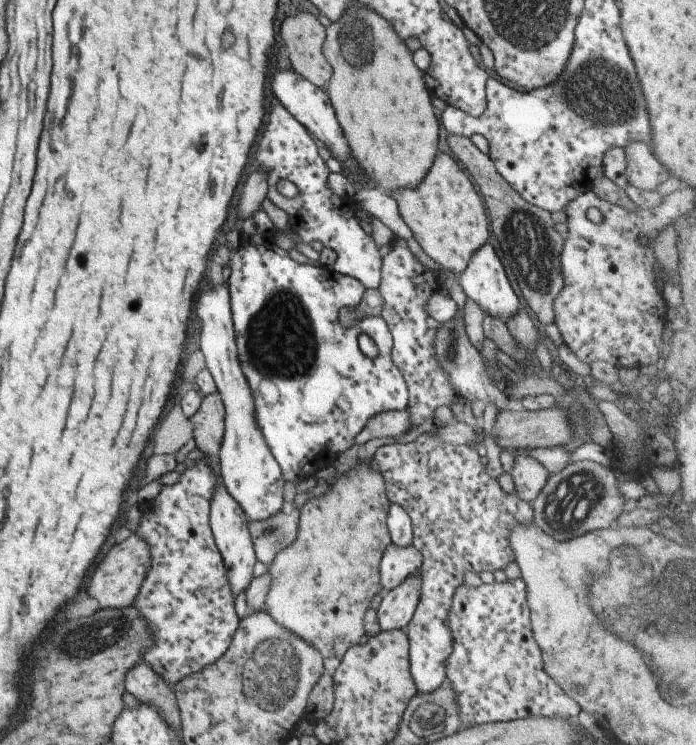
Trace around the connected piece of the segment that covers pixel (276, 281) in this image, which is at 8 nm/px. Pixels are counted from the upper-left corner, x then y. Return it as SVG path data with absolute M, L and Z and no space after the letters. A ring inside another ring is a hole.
M252 233L251 235L242 236L242 244L238 250L235 250L231 256L229 295L231 300L231 313L233 318L233 327L235 328L235 339L237 342L237 351L242 365L242 370L246 375L249 387L252 389L255 398L257 423L261 426L261 431L265 436L266 442L282 469L285 482L288 480L299 482L309 476L315 476L316 473L332 465L339 454L348 450L355 444L356 437L365 427L365 424L374 415L386 411L406 411L409 407L409 388L400 372L400 369L393 363L391 350L393 347L393 336L389 331L388 323L380 317L369 317L362 320L351 328L343 328L338 321L338 312L344 306L356 307L362 300L366 287L360 283L357 278L340 274L336 267L315 266L312 264L300 264L294 261L285 251L274 241L273 234ZM361 334L367 334L373 339L380 350L380 355L375 359L366 357L358 348L358 337Z

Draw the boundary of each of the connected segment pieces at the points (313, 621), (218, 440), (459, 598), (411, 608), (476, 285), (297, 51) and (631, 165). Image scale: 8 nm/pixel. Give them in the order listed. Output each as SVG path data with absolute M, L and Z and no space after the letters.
M372 457L357 461L357 464L351 467L339 479L336 479L324 494L321 494L318 497L312 497L303 504L303 506L300 508L299 532L295 538L295 541L284 550L281 550L276 555L276 558L271 562L270 566L268 566L268 571L271 572L271 589L265 600L266 610L273 616L273 619L280 624L281 627L292 631L294 635L301 636L301 639L304 639L308 644L311 644L314 648L317 648L324 659L323 675L314 685L314 688L308 697L307 711L303 716L303 718L306 718L306 720L312 720L315 722L319 722L325 716L330 714L335 701L333 674L340 666L344 655L350 650L350 648L360 645L360 640L362 640L362 636L364 636L365 633L364 613L366 610L368 610L368 608L371 608L370 602L372 602L372 598L374 598L376 594L380 594L381 591L384 592L384 588L381 585L380 563L384 551L391 543L391 536L387 527L387 516L389 513L389 508L391 507L391 500L387 495L385 478L381 475L381 472L377 471L377 468L373 466Z
M218 392L204 396L198 412L190 419L197 448L208 457L218 456L225 433L225 406Z
M522 578L508 579L505 583L498 583L494 581L490 584L484 583L479 588L471 587L469 585L462 585L456 589L451 602L451 609L449 612L449 627L452 631L453 651L448 657L446 663L446 684L452 687L457 694L457 699L460 705L460 718L462 728L477 727L486 723L509 723L516 719L525 719L526 717L562 717L567 720L577 720L577 715L580 714L580 706L575 700L572 700L564 692L564 689L556 684L556 681L545 671L543 665L542 651L535 641L533 636L533 626L531 623L531 608L527 601L527 584Z
M416 570L402 584L386 592L377 611L382 631L406 629L418 606L422 585L423 578Z
M484 243L472 255L467 267L459 275L459 283L467 298L474 300L478 306L481 306L482 309L493 317L499 316L506 321L522 308L520 307L520 298L512 289L502 263L500 263L500 259L498 259L490 243Z
M299 12L282 22L280 36L290 52L291 68L321 89L331 79L333 68L323 53L327 28L310 12Z
M633 142L624 148L627 158L627 179L629 184L641 191L656 191L658 186L668 180L670 171L654 158L652 150L642 144Z

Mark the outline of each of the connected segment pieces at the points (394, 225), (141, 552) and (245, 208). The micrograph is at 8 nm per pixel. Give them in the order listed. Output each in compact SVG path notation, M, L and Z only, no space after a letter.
M364 188L355 193L351 199L352 204L362 204L364 210L370 212L381 220L392 232L396 238L400 237L410 240L414 233L409 229L404 218L400 214L396 199L392 194L382 189Z
M132 533L122 544L116 544L96 566L88 592L98 600L102 609L129 607L136 600L141 584L149 573L151 560L149 544L138 533Z
M256 168L248 176L238 205L239 213L244 219L253 217L257 210L261 209L262 201L267 197L268 187L268 171L265 171L265 168Z

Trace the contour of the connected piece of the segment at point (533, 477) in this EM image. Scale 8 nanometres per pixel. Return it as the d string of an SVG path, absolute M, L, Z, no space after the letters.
M527 452L515 454L515 457L515 464L510 472L516 485L515 492L523 501L532 504L548 482L550 474L540 461Z

